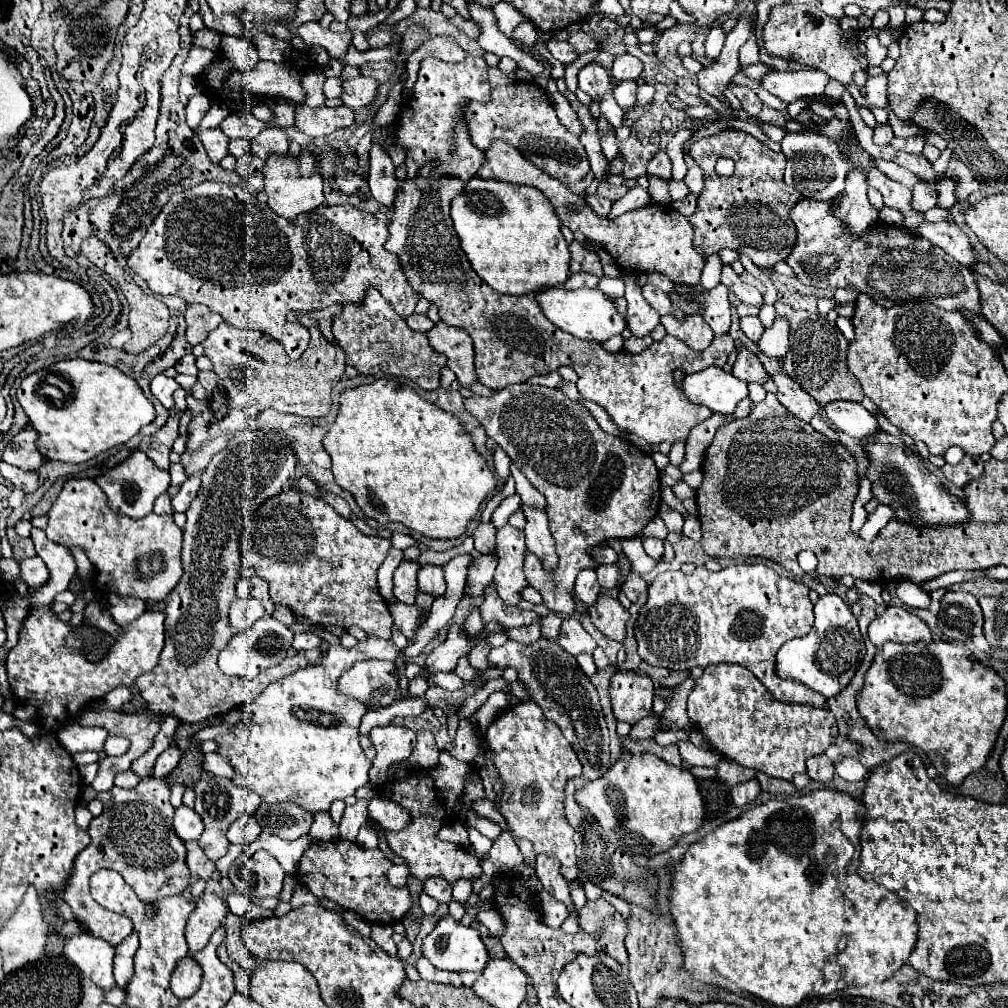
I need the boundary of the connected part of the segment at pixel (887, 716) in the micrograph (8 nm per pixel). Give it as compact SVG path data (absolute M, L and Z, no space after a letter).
M899 605L887 607L871 621L869 639L875 647L881 649L877 651L871 669L865 675L865 685L857 693L857 709L867 721L867 727L873 731L875 737L883 741L905 741L923 749L940 775L951 785L961 785L967 775L985 765L995 745L1007 709L1005 681L991 667L985 667L969 657L961 647L947 641L931 641L929 627L915 613Z

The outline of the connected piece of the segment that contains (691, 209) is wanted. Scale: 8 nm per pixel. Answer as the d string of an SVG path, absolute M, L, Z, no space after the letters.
M687 195L683 201L679 201L679 203L673 203L673 209L677 209L679 213L683 213L685 217L691 217L693 213L695 213L695 201L697 201L697 197L695 195Z

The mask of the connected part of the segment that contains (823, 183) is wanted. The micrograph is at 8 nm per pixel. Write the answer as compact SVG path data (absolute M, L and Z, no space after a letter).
M787 133L785 141L781 143L787 157L785 169L785 183L793 185L803 197L829 201L843 189L843 181L851 169L857 165L825 135L811 135L811 133Z

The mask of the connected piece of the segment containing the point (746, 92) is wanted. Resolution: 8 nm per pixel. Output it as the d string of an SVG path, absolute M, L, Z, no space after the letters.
M735 85L733 87L733 93L735 93L735 97L741 101L741 107L749 113L749 115L757 115L759 111L761 111L761 99L751 91L751 89L745 89L745 87L739 87L739 85Z

